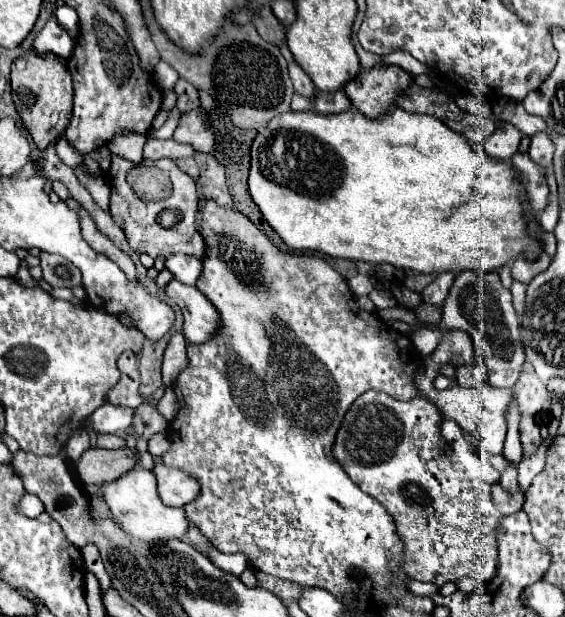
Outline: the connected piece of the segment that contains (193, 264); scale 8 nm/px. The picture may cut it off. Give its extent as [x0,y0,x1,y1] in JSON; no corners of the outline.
[166,255,202,285]

